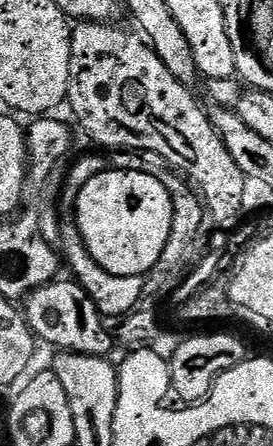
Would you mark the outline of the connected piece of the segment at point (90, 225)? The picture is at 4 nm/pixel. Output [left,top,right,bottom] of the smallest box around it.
[76,170,174,276]

